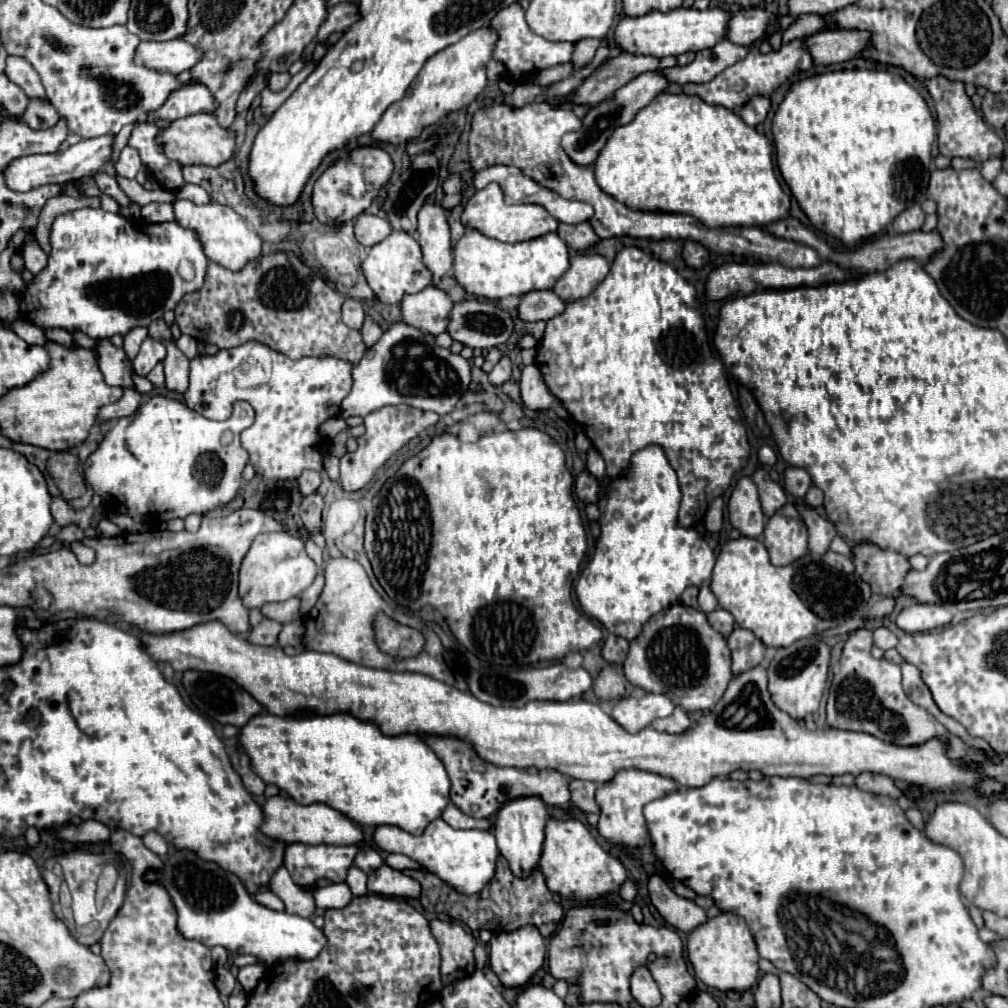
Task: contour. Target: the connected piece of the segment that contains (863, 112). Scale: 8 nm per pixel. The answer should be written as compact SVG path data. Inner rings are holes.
M854 69L802 79L778 105L772 133L776 164L800 209L818 231L838 239L844 247L878 235L902 209L926 195L930 151L936 139L934 119L922 95L896 73Z

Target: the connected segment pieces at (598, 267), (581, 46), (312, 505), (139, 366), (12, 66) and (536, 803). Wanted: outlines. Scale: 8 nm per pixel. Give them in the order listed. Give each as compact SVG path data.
M598 253L576 255L570 261L570 269L554 285L554 293L570 303L582 299L592 293L592 289L606 277L608 271L610 271L608 259Z
M582 39L582 41L578 41L578 43L574 45L574 53L572 53L574 71L590 65L598 47L600 47L600 41L598 41L598 39Z
M318 493L304 497L304 501L300 505L300 519L302 519L302 523L306 525L308 531L320 531L322 507L324 507L324 501Z
M148 337L148 339L142 343L136 359L132 361L132 367L134 367L136 375L146 377L146 375L154 369L154 365L156 365L158 361L162 361L162 359L164 359L164 343L158 341L158 339Z
M8 55L6 59L6 75L10 81L20 85L28 97L44 97L44 87L40 83L38 73L34 67L18 55Z
M518 797L514 801L504 801L496 811L494 835L498 841L500 853L508 859L510 869L518 877L528 877L530 871L538 865L544 841L544 825L548 819L546 803L540 797Z

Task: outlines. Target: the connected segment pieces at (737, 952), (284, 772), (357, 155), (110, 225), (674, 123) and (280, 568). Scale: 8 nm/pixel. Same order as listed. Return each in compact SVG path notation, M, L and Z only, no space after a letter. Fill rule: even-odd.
M720 913L716 917L708 919L698 929L694 929L688 935L688 959L694 967L696 977L704 985L720 989L724 993L728 993L728 991L742 993L758 983L760 955L758 955L754 935L750 933L744 919L734 913Z
M260 713L242 727L240 743L250 757L254 771L266 783L274 783L300 805L330 805L332 809L346 813L346 817L358 825L396 825L412 835L418 835L434 819L438 819L450 803L450 779L446 769L436 753L418 735L384 735L376 723L360 721L350 713L316 715L306 719Z
M362 145L352 149L346 159L338 159L316 179L312 189L312 205L316 219L322 223L342 223L358 217L370 207L380 187L390 179L392 169L394 163L384 149L374 145Z
M84 207L64 215L58 215L50 229L52 253L48 265L42 273L36 275L34 283L20 295L22 317L32 321L38 327L62 327L78 329L92 339L112 337L116 333L124 335L132 327L148 327L152 321L160 319L164 311L174 309L186 293L194 293L202 287L208 257L204 255L202 241L194 229L182 229L178 223L148 223L142 231L142 225L124 219L118 213L104 211L102 207ZM180 263L190 263L194 277L184 281L178 273Z
M660 93L646 109L636 113L632 123L618 127L594 163L594 177L604 193L630 205L630 209L690 213L710 227L770 225L790 209L790 199L774 175L770 141L754 127L746 125L736 111L708 105L700 97L688 97L684 93Z
M288 531L260 533L254 539L240 567L240 597L248 609L262 607L264 603L272 603L272 601L286 601L298 597L304 589L308 589L316 573L318 567L308 557L302 539L290 535Z

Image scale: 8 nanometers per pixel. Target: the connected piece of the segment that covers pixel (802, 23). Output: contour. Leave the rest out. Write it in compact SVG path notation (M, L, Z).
M798 15L798 21L786 29L786 43L796 41L798 37L808 37L824 29L824 17L820 15Z

